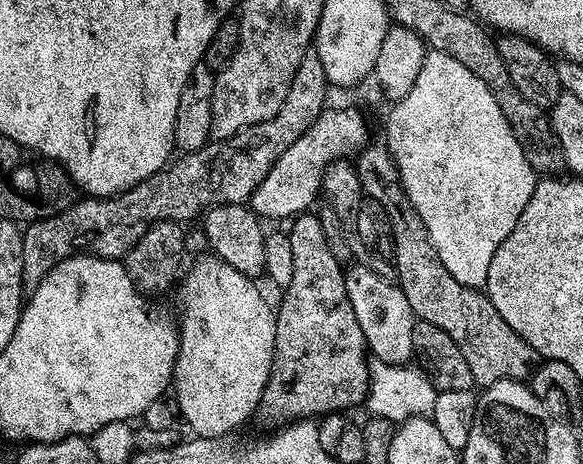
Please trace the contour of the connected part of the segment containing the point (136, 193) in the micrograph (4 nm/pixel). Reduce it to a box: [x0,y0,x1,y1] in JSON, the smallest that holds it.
[21,54,331,290]

